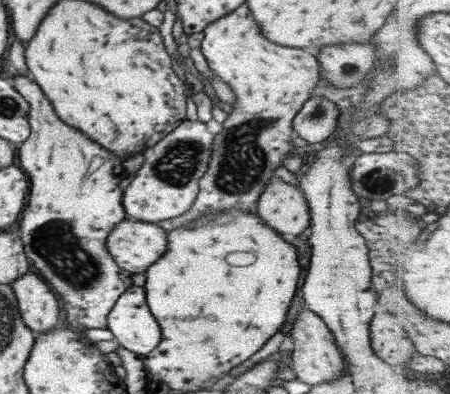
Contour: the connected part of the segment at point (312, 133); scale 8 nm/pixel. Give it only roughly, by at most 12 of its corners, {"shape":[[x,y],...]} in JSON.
{"shape":[[312,94],[292,118],[306,144],[334,133],[338,111]]}

